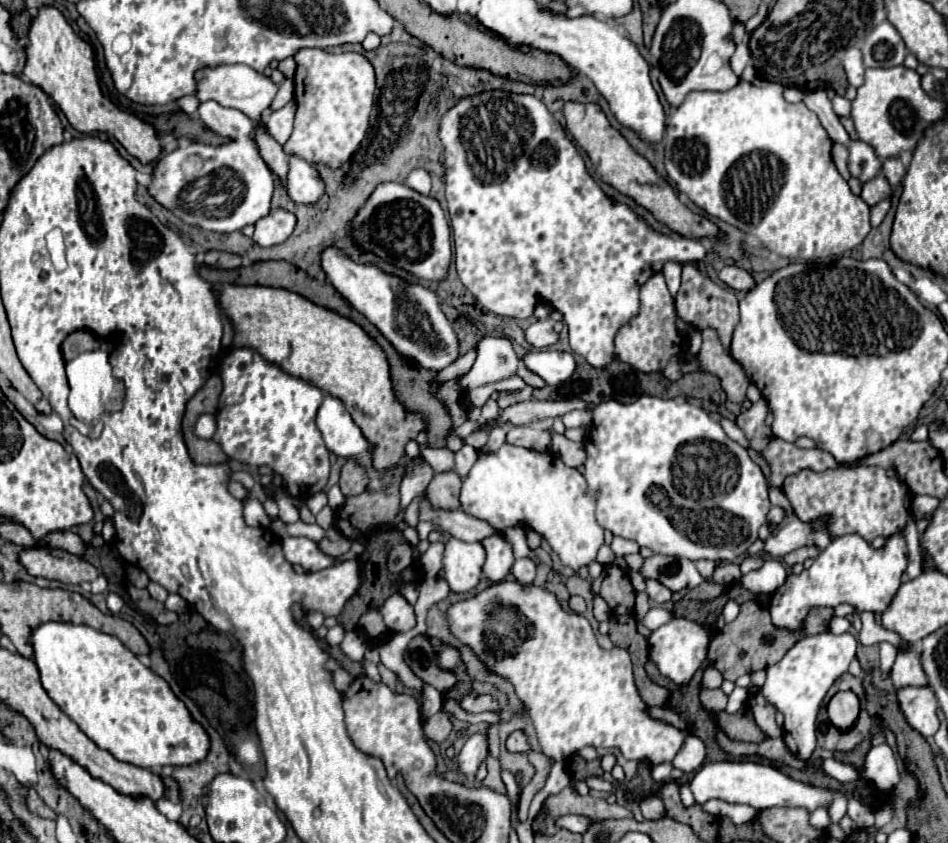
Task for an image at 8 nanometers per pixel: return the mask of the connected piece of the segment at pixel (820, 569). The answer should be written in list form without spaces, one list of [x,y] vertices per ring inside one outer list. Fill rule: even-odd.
[[[901,533],[889,537],[883,549],[873,549],[859,535],[837,537],[827,549],[823,549],[809,569],[801,575],[789,575],[775,591],[769,603],[773,623],[783,629],[797,629],[797,625],[807,617],[809,607],[837,607],[841,603],[855,607],[855,611],[883,613],[897,595],[901,575],[907,569],[907,557],[907,545]]]

